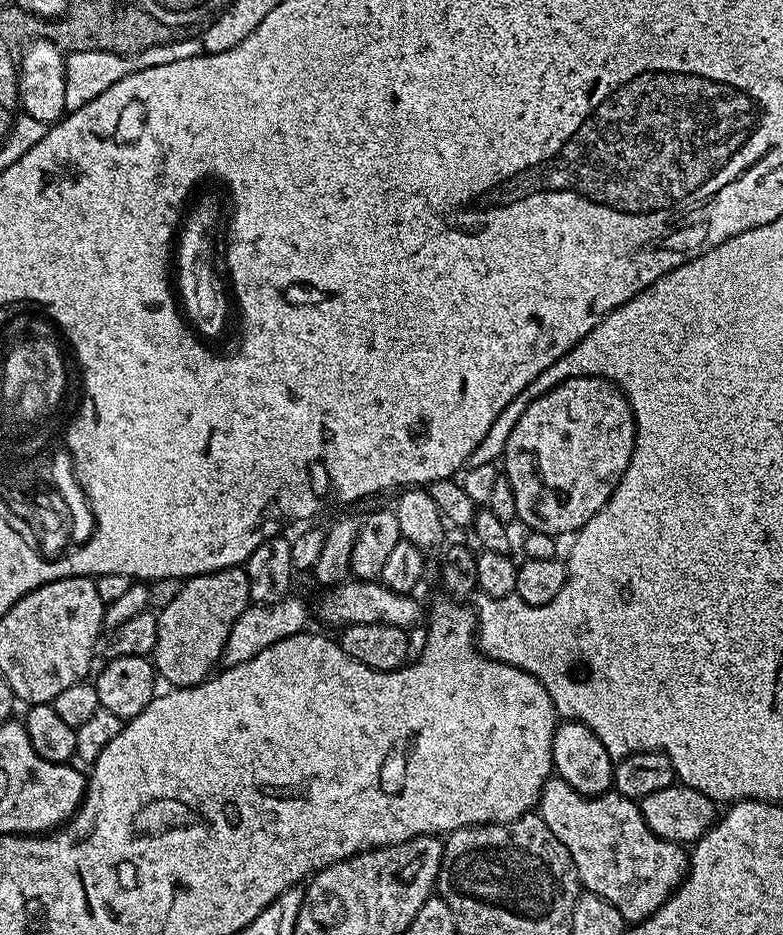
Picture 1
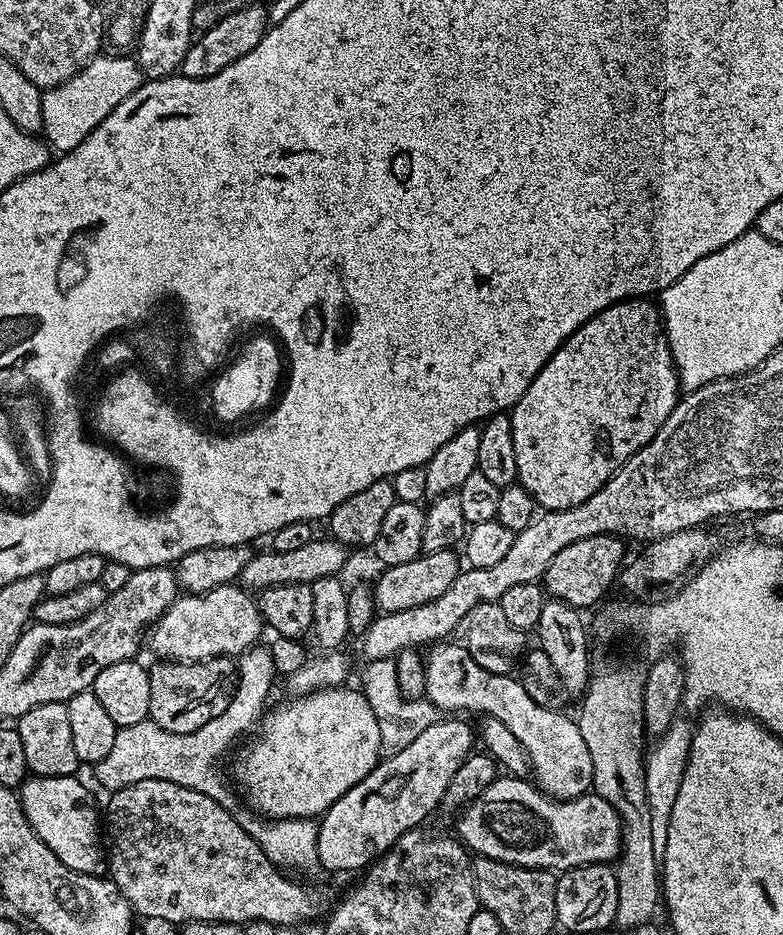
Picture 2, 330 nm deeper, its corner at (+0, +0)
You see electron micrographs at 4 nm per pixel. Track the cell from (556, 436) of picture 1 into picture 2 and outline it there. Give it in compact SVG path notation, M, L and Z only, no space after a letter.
M633 298L623 300L617 304L611 304L606 310L602 310L594 318L587 320L548 359L546 366L542 366L542 370L538 370L534 382L530 382L526 394L522 394L519 402L510 409L512 429L514 430L514 459L518 462L518 474L516 475L518 484L532 496L532 499L541 509L550 512L566 510L586 502L586 498L594 495L639 448L652 441L654 434L658 434L658 430L666 422L666 418L670 418L670 414L681 395L680 378L676 374L676 363L672 361L670 346L664 333L664 317L661 316L659 307L648 298Z

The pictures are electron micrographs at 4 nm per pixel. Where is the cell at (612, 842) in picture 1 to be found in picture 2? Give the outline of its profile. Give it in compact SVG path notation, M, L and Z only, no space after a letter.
M436 642L426 652L423 684L423 695L441 713L460 714L478 710L480 714L490 714L498 722L506 722L506 727L514 734L514 738L522 742L522 750L526 750L531 779L540 791L552 797L553 800L576 800L592 788L594 762L590 762L590 750L586 746L586 741L582 739L579 723L573 717L571 720L570 717L563 716L563 711L538 705L526 694L526 690L515 675L488 673L474 662L474 658L460 644Z

